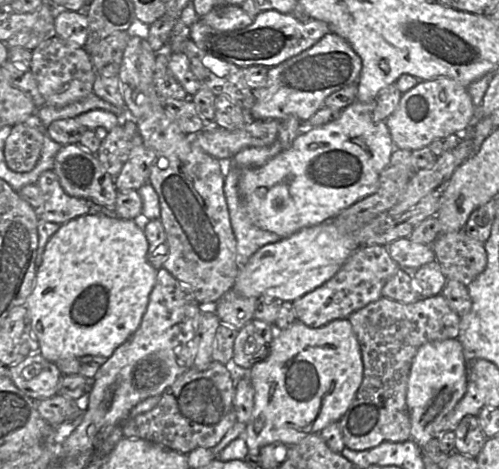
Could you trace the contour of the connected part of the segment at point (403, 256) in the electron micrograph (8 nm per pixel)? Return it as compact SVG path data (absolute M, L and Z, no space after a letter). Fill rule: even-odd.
M409 238L397 239L387 245L387 249L397 265L407 271L415 271L423 265L435 261L431 245L415 243Z

